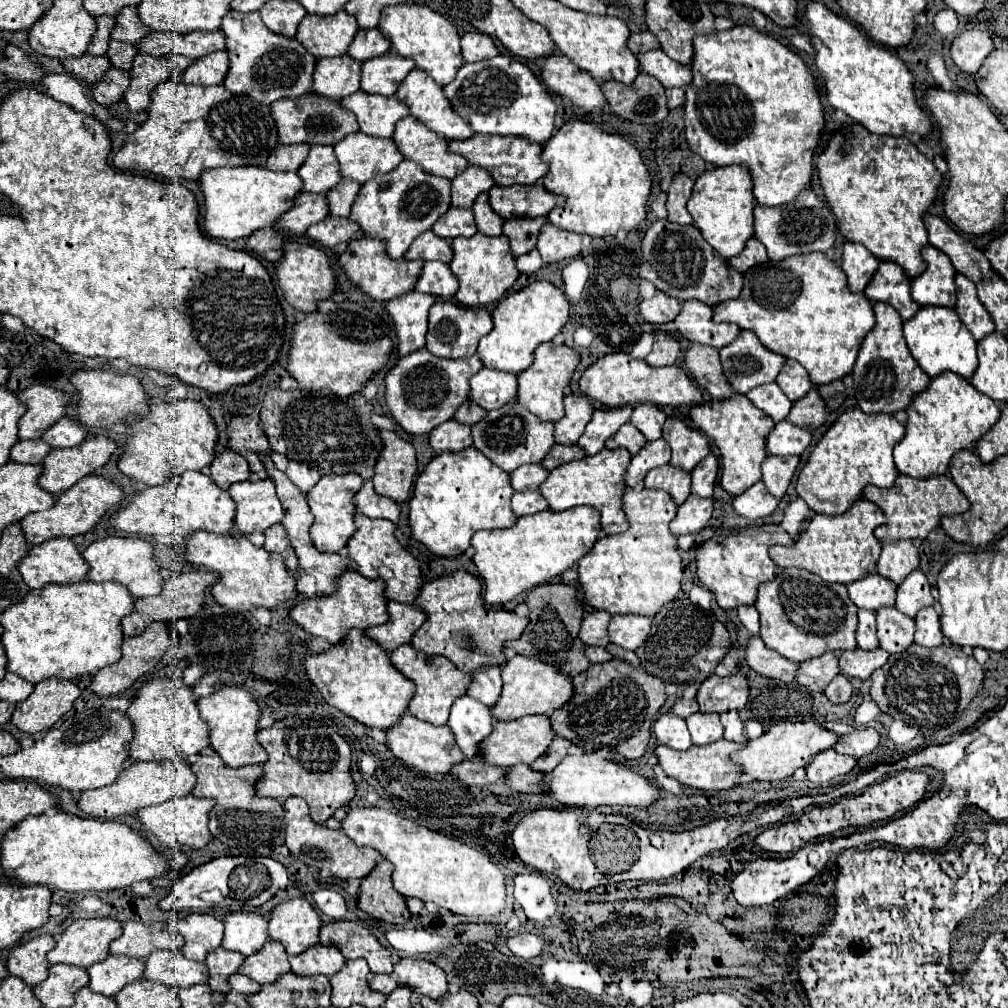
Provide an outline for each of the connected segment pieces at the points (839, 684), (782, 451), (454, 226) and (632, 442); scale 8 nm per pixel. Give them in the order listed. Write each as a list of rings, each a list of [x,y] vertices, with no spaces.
[[[839,674],[827,688],[825,688],[825,696],[833,702],[833,704],[845,704],[853,694],[853,688],[847,680],[847,676]]]
[[[791,422],[777,424],[769,438],[767,438],[767,452],[773,456],[791,456],[791,454],[803,454],[805,448],[811,444],[813,436],[809,430],[795,426]]]
[[[449,208],[433,226],[433,232],[441,238],[457,238],[457,236],[473,236],[477,234],[475,216],[471,210]]]
[[[623,424],[617,432],[615,432],[615,436],[611,436],[609,440],[607,440],[607,444],[605,444],[605,448],[627,448],[633,456],[643,448],[647,444],[647,440],[645,440],[645,436],[633,426],[633,424]]]

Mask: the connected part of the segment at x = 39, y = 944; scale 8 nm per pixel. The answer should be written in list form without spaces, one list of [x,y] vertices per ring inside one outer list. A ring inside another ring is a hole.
[[[47,934],[15,946],[9,952],[7,970],[13,976],[19,976],[29,986],[41,984],[49,974],[49,962],[45,956],[53,946],[55,946],[55,938],[47,936]]]

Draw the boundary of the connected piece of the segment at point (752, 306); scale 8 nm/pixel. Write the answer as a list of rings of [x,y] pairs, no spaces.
[[[813,252],[807,256],[791,256],[779,264],[759,264],[743,274],[745,286],[737,300],[727,300],[713,308],[715,322],[735,322],[743,330],[751,330],[759,336],[759,340],[773,352],[797,360],[811,376],[815,386],[829,384],[833,380],[841,380],[851,374],[853,364],[857,360],[859,348],[867,332],[875,326],[875,312],[871,310],[871,302],[867,296],[849,292],[847,276],[843,270],[829,260],[825,254]]]

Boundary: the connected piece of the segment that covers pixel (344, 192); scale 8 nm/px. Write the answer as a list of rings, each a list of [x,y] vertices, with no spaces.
[[[341,180],[331,192],[327,192],[329,200],[329,216],[349,216],[351,206],[359,194],[363,184],[355,180]]]

